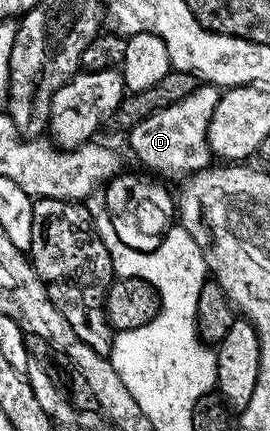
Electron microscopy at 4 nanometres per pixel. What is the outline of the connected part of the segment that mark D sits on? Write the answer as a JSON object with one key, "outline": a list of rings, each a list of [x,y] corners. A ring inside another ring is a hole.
{"outline":[[[209,84],[195,85],[194,91],[184,96],[184,100],[140,120],[140,124],[128,131],[131,152],[144,165],[152,170],[159,170],[162,174],[189,176],[198,170],[207,169],[212,162],[208,124],[212,120],[212,112],[216,112],[219,97],[219,87]]]}

